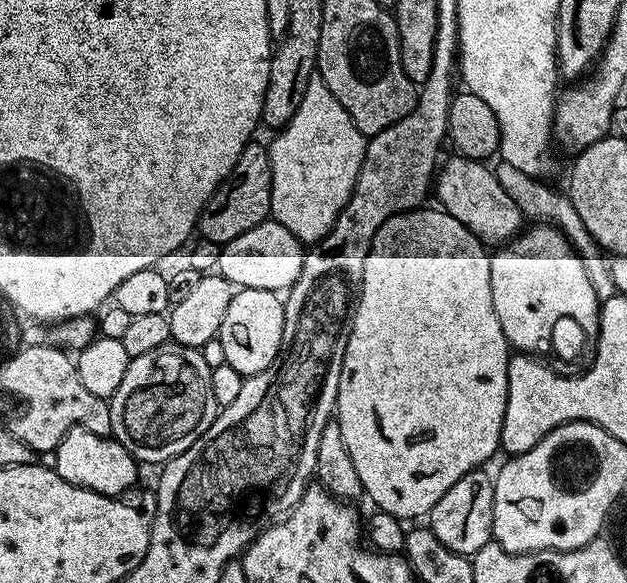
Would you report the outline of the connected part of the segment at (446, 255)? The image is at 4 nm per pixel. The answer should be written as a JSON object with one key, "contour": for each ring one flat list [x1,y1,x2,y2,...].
{"contour":[[416,209,406,211,403,215,394,215,377,229,371,242,369,253,365,257,365,273,363,283,359,287,357,302,351,317,351,332,345,345,345,357,341,365,341,381,337,389,337,401,334,414,341,425,341,438,345,441,345,449,349,449,349,457,353,457,353,465,357,469,357,477,361,477,366,498,375,502,380,511,395,515,404,521,415,519,418,515,426,516,471,471,482,468,486,459,500,450,501,425,505,421,505,405,507,404,507,360,509,344,501,329,501,321,497,321,497,309,493,309,493,289,491,288,491,255,488,248,457,217,447,214,442,209,423,211]]}

